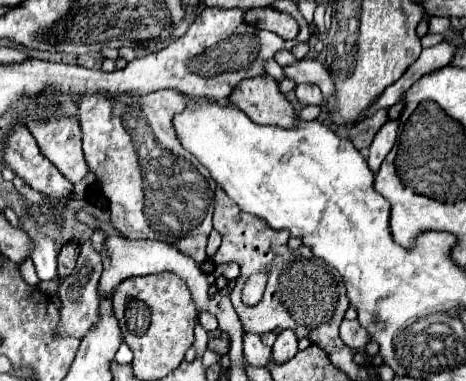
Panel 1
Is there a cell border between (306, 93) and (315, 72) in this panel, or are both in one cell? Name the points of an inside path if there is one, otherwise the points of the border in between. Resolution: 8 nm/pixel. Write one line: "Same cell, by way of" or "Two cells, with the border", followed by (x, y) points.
Two cells, with the border (296, 85), (302, 83), (315, 83), (320, 88), (321, 94), (323, 95), (323, 101), (320, 105)

